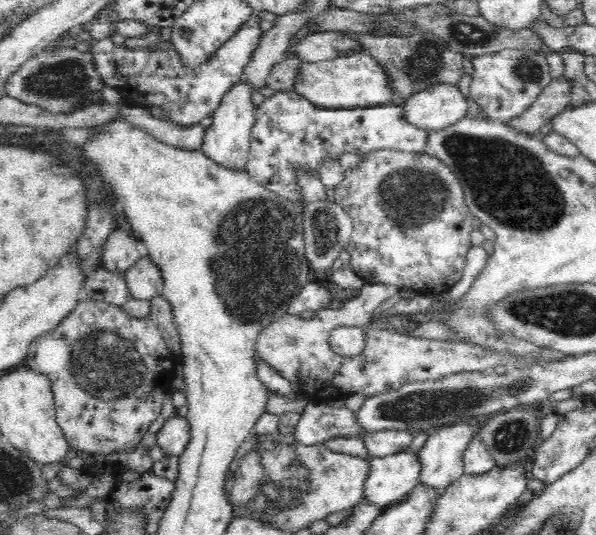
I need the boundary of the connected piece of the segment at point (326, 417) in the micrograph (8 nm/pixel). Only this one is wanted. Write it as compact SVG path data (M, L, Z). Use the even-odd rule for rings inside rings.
M309 400L301 412L294 434L297 442L312 445L336 438L364 439L369 430L347 407L333 408L327 403Z

